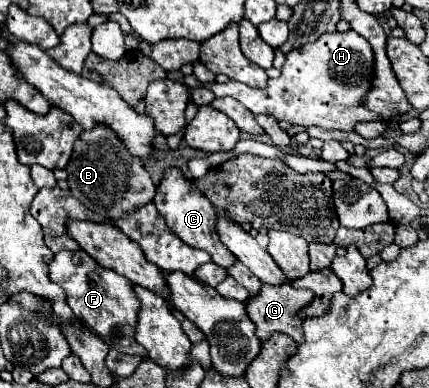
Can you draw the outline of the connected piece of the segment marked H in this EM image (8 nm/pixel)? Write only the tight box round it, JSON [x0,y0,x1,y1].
[206,31,384,131]

